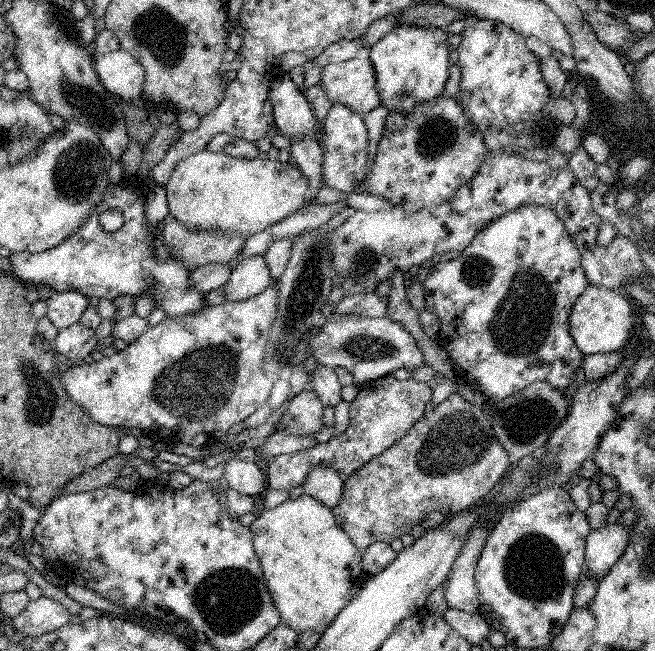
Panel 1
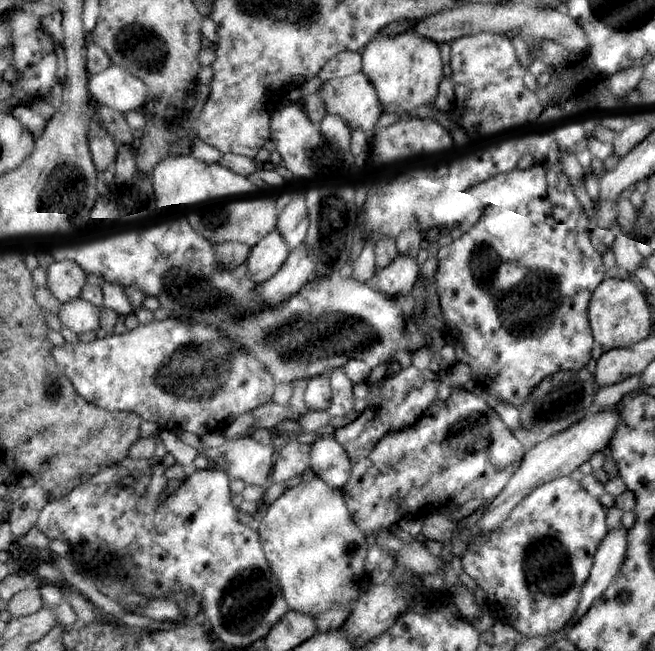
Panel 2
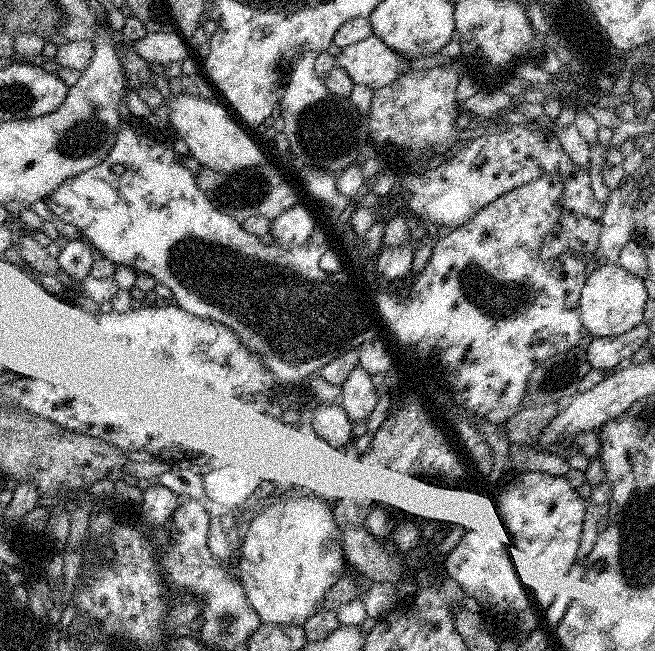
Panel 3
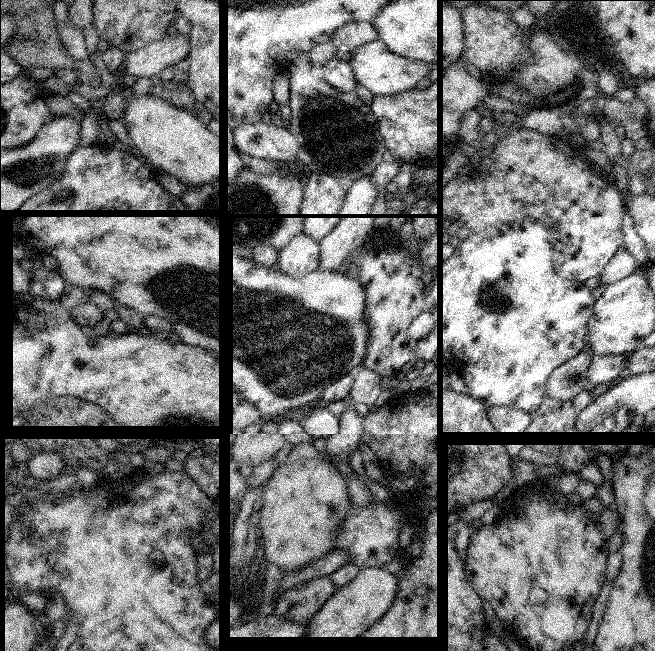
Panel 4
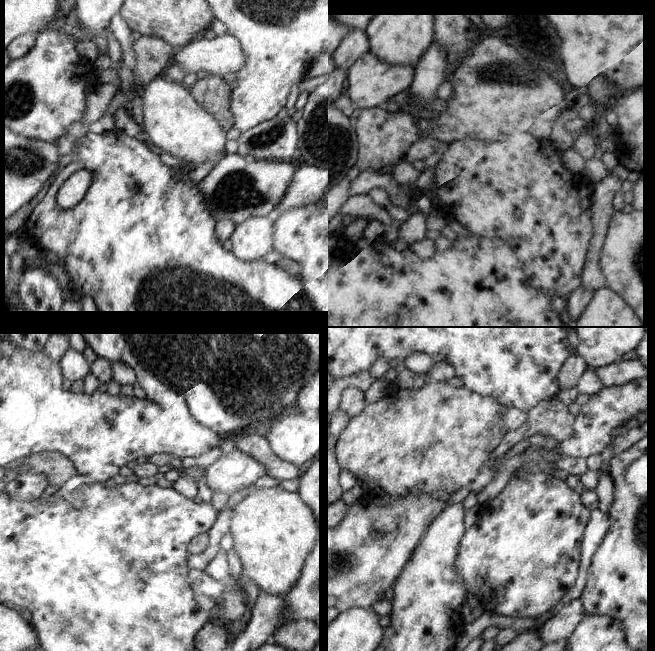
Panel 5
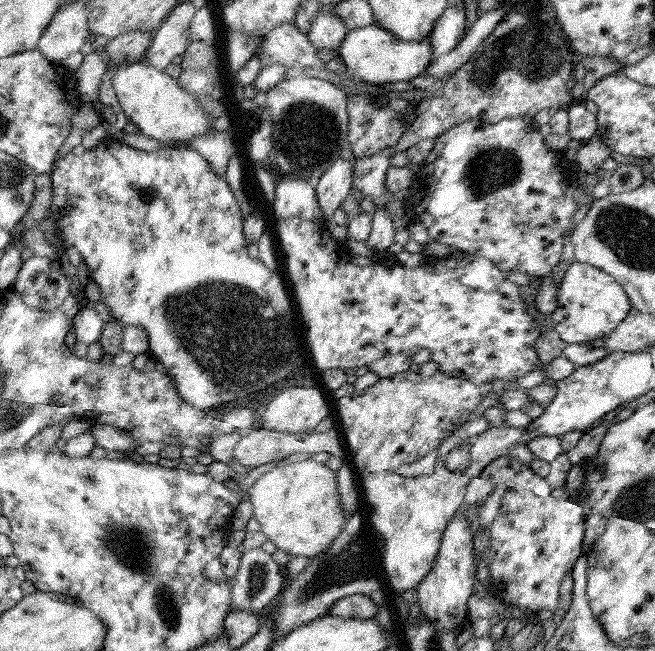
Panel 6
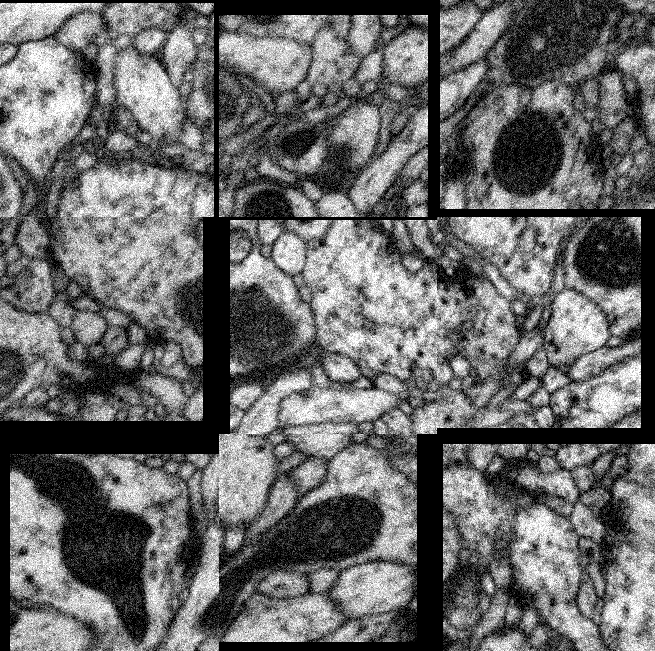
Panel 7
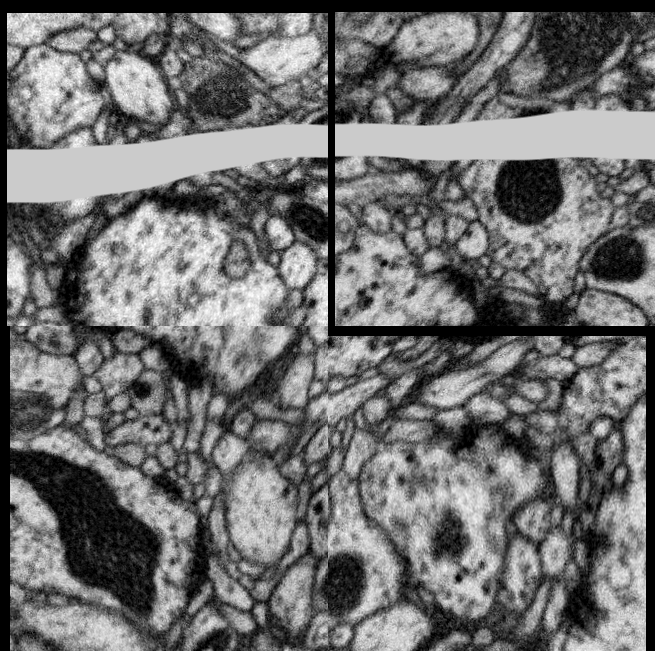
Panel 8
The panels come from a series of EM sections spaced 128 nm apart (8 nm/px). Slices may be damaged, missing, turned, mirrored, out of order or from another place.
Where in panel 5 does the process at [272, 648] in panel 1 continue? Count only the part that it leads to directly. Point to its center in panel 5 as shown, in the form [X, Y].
[301, 636]

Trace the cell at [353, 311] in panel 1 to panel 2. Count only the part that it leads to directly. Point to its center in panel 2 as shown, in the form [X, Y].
[398, 279]

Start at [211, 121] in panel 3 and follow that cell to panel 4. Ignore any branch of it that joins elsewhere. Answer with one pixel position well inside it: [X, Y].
[175, 141]

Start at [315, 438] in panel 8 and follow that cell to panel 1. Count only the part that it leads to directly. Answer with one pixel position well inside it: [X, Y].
[244, 477]

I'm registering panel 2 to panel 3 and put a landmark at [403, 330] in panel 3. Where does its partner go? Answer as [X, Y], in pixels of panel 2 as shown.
[428, 322]

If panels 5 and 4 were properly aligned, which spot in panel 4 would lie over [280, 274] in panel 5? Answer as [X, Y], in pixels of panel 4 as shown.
[332, 284]

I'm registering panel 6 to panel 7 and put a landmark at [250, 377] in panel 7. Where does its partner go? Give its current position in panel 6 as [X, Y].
[230, 390]

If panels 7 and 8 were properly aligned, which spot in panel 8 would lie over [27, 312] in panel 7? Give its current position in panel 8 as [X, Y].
[56, 356]

